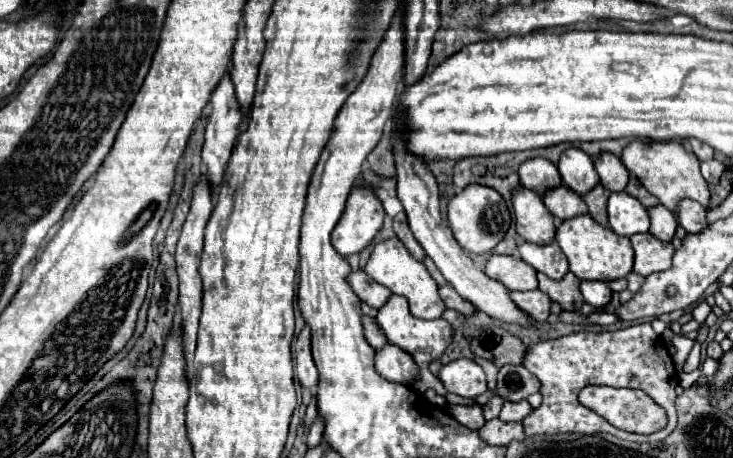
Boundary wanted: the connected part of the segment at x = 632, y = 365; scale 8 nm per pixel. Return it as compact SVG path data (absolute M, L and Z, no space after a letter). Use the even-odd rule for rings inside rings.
M650 322L634 324L630 328L616 330L616 332L600 332L600 334L578 332L578 334L558 338L558 340L544 340L526 348L526 358L522 360L522 364L542 384L540 388L542 404L522 420L524 426L534 426L534 436L564 434L564 432L580 432L580 434L608 432L630 442L660 442L676 426L674 388L678 386L678 376L676 376L676 368L674 368L674 362L666 348L664 338L654 332ZM588 384L644 390L656 404L660 404L666 410L668 414L666 428L646 434L646 436L618 430L608 420L604 420L602 416L584 408L578 402L578 392Z

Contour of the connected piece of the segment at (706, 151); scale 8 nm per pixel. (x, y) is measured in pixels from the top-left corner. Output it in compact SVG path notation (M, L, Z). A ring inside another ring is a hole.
M690 138L690 146L692 146L692 152L700 158L700 160L706 160L706 158L712 158L714 156L714 148L702 140L696 140L696 138Z

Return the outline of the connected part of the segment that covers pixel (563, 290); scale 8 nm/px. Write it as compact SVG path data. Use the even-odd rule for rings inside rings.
M538 272L540 290L548 294L554 302L562 306L562 310L580 310L584 304L584 298L580 294L580 280L574 278L574 274L566 274L562 280L550 280L546 274Z

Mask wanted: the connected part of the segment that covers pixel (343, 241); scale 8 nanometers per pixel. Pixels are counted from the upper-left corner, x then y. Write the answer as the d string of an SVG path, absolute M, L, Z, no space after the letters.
M354 188L348 196L342 218L332 232L332 246L342 256L362 252L380 232L384 216L382 200L374 192Z

